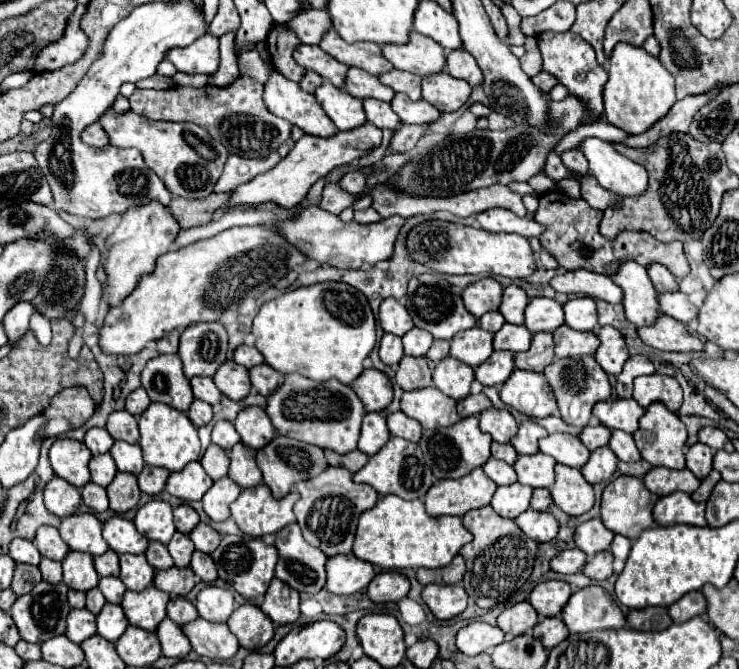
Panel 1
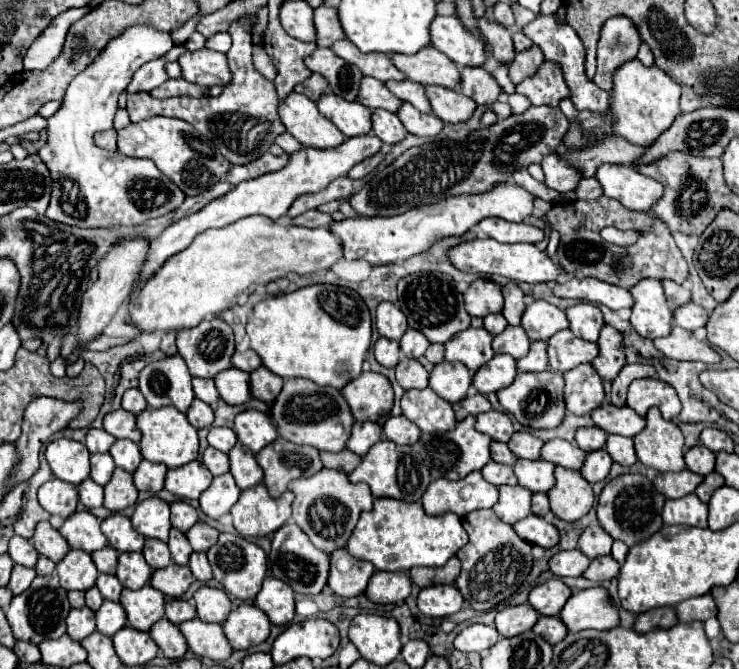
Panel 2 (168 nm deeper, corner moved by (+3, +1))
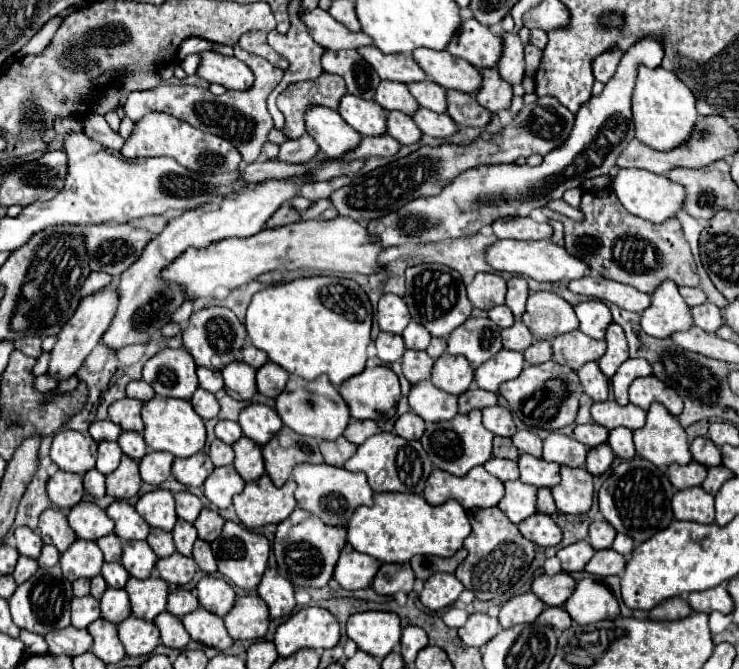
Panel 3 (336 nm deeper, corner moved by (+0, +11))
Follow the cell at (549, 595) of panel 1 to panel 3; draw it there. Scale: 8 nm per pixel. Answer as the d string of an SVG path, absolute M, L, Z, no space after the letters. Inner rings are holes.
M559 572L555 576L541 574L533 580L533 594L547 606L563 606L563 602L573 594L575 584L577 582L567 572Z

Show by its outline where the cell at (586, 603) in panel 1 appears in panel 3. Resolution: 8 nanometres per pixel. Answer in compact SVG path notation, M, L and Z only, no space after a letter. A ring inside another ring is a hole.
M593 578L579 580L573 596L563 604L563 608L577 624L593 624L619 616L619 602L613 592Z

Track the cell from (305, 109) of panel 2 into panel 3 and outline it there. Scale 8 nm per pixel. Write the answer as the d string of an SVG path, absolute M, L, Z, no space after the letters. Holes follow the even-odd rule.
M309 108L305 114L307 132L315 138L321 152L329 158L339 158L351 152L351 148L359 146L359 132L355 132L347 122L339 116L339 112L331 108Z

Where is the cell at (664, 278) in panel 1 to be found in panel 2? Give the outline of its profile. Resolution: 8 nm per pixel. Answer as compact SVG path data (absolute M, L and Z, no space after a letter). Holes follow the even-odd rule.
M664 280L662 282L662 288L664 288L664 294L666 294L666 300L672 308L676 306L682 306L686 302L690 302L690 290L686 286L680 286L672 280Z

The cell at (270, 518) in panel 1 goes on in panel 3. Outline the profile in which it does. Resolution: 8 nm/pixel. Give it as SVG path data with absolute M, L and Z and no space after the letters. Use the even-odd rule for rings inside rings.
M265 474L259 480L247 482L245 490L233 498L235 512L247 528L283 522L295 508L295 480L287 480L277 488Z

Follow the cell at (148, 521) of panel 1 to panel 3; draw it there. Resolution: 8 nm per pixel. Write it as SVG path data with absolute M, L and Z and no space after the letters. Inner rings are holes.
M153 490L143 494L135 504L135 508L145 518L145 522L153 528L171 532L171 528L175 526L175 520L177 520L175 500L169 490Z

